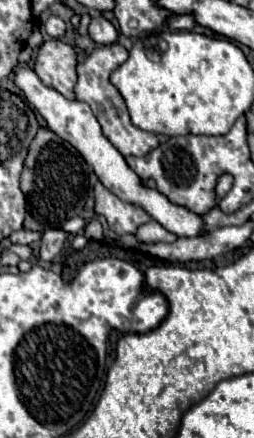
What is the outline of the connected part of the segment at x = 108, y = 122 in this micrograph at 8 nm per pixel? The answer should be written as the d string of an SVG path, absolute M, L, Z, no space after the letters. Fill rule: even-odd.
M113 43L113 45L105 45L105 47L97 47L93 49L93 53L83 61L79 63L77 67L77 85L75 85L75 95L79 101L85 101L93 115L97 117L97 121L101 123L101 129L103 129L103 135L113 143L113 147L121 153L121 155L135 155L135 157L141 157L141 155L147 155L149 151L153 151L157 145L159 145L159 137L155 133L149 133L149 131L141 131L137 129L133 123L131 123L131 117L127 113L127 107L125 107L125 101L121 97L121 93L113 87L113 83L109 81L111 73L121 65L125 63L129 57L127 49L119 43Z

